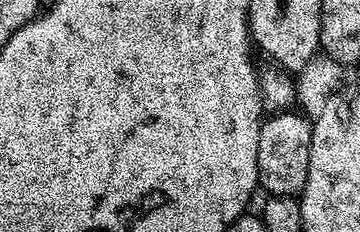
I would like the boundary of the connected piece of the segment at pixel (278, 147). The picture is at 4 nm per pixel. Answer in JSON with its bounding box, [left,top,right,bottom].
[257,111,312,197]

